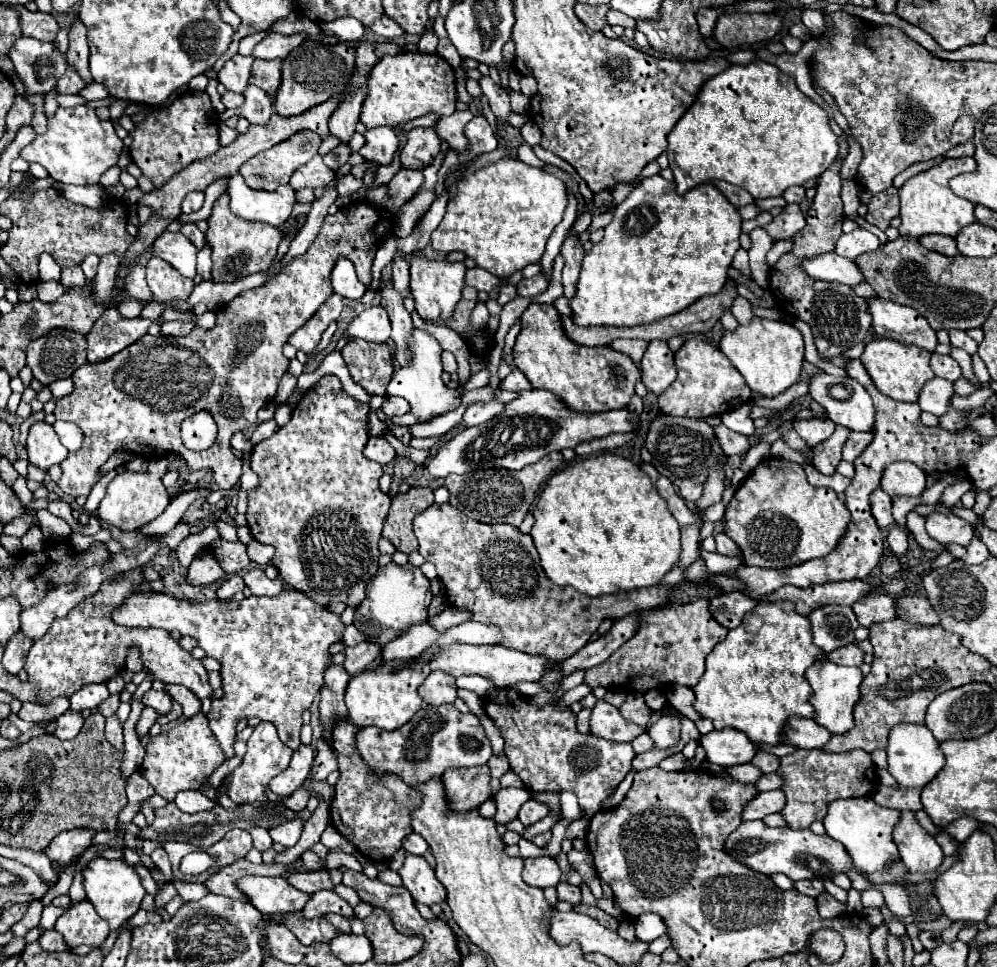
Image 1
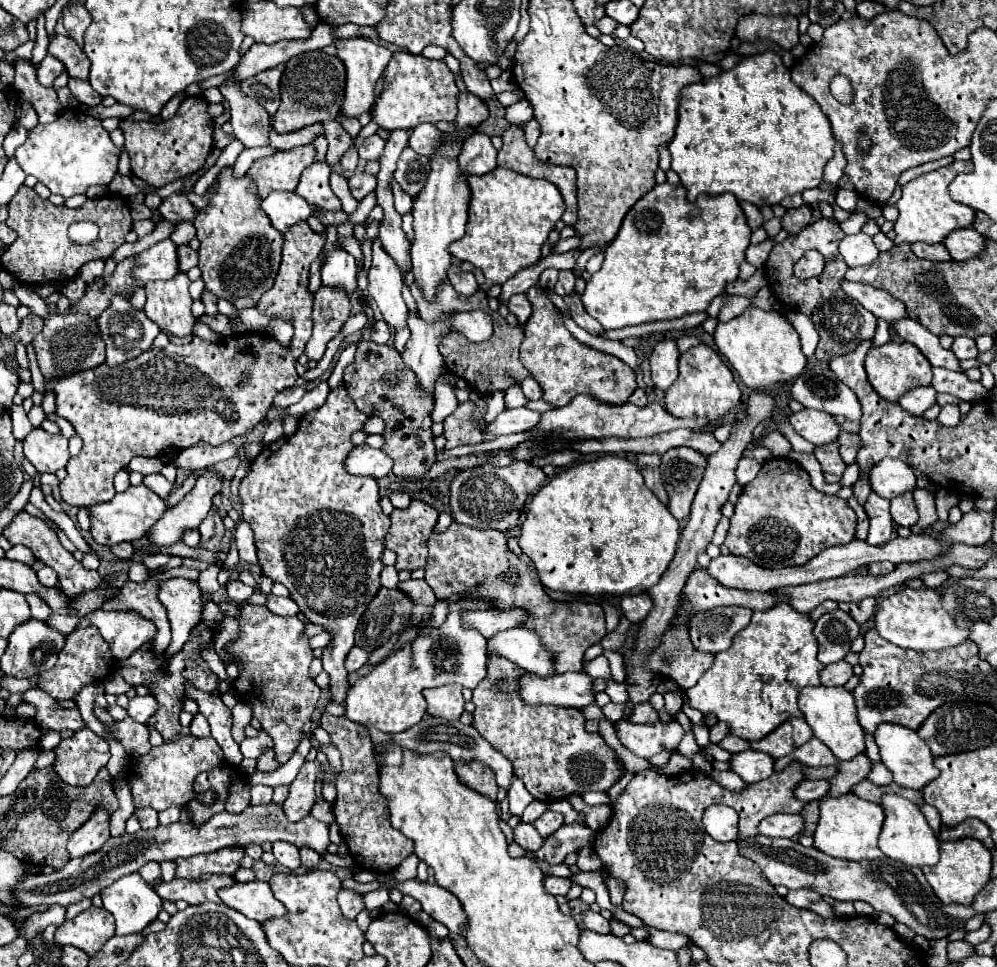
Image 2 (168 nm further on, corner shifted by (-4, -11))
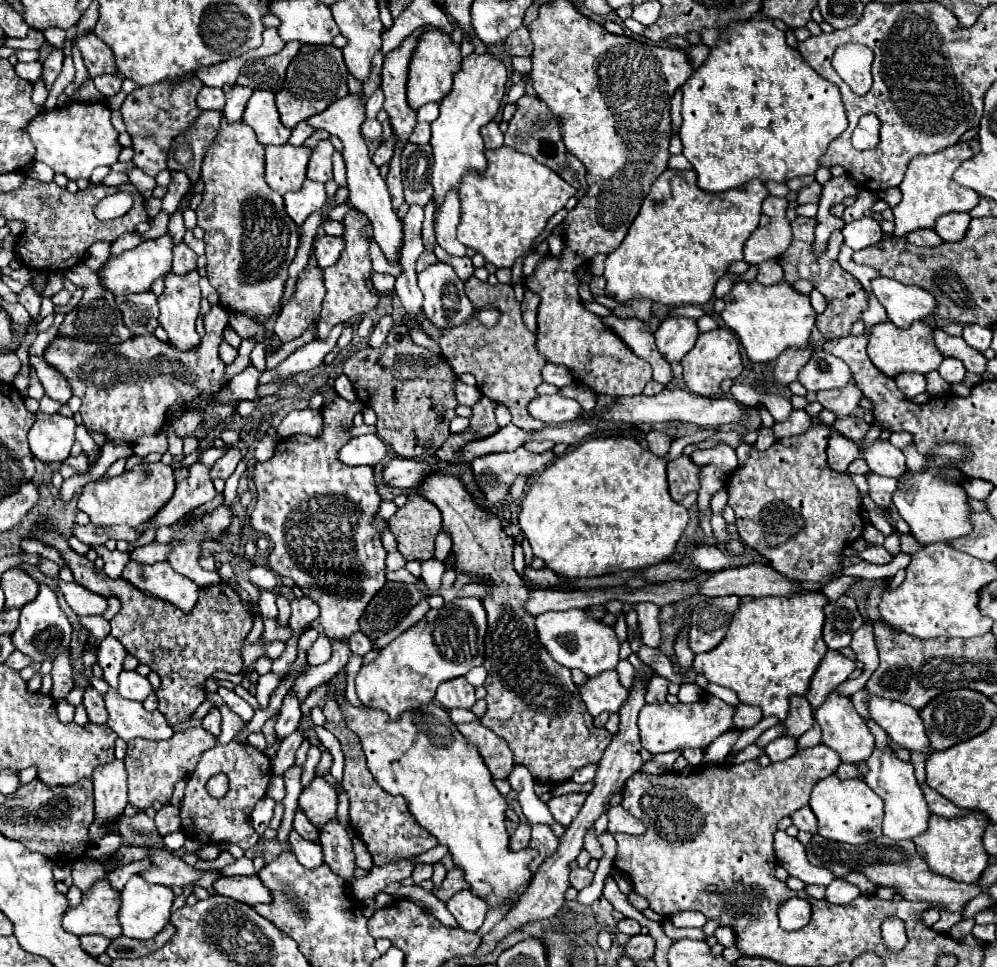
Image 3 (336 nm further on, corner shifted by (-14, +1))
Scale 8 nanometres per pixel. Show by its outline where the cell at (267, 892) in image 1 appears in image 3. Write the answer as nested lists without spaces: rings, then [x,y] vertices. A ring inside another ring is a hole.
[[[220,876],[220,880],[216,880],[216,892],[250,906],[270,904],[274,900],[260,876]]]

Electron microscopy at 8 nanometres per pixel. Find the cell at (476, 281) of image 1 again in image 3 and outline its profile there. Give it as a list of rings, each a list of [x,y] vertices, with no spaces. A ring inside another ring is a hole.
[[[448,192],[444,204],[436,212],[434,218],[434,230],[436,230],[436,242],[452,256],[466,256],[466,246],[456,240],[456,226],[460,220],[460,200],[456,192]]]

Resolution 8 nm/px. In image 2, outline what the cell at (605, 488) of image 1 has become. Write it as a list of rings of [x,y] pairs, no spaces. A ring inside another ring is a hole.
[[[614,454],[578,462],[556,474],[526,504],[524,520],[520,526],[520,548],[532,560],[540,582],[548,590],[570,594],[622,596],[632,588],[652,588],[658,584],[660,576],[674,558],[678,538],[678,520],[644,486],[644,478],[636,464]]]

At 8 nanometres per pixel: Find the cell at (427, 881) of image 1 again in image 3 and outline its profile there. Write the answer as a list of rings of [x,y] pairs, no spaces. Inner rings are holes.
[[[458,890],[446,902],[446,908],[458,920],[458,924],[468,932],[476,932],[482,926],[484,916],[488,912],[484,900],[476,900],[476,896],[472,896],[470,890]]]

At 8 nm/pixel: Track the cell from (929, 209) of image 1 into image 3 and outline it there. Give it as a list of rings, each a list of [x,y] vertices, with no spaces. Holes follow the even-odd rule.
[[[978,140],[958,142],[954,146],[948,146],[944,152],[928,154],[928,156],[916,156],[908,164],[908,170],[906,170],[904,180],[900,184],[902,202],[892,208],[894,224],[896,224],[894,236],[904,236],[904,234],[920,230],[920,228],[934,228],[934,224],[940,216],[950,214],[950,212],[970,212],[978,204],[980,196],[976,192],[972,192],[970,188],[956,184],[952,178],[954,170],[964,160],[968,160],[980,152],[978,146],[980,146]]]

